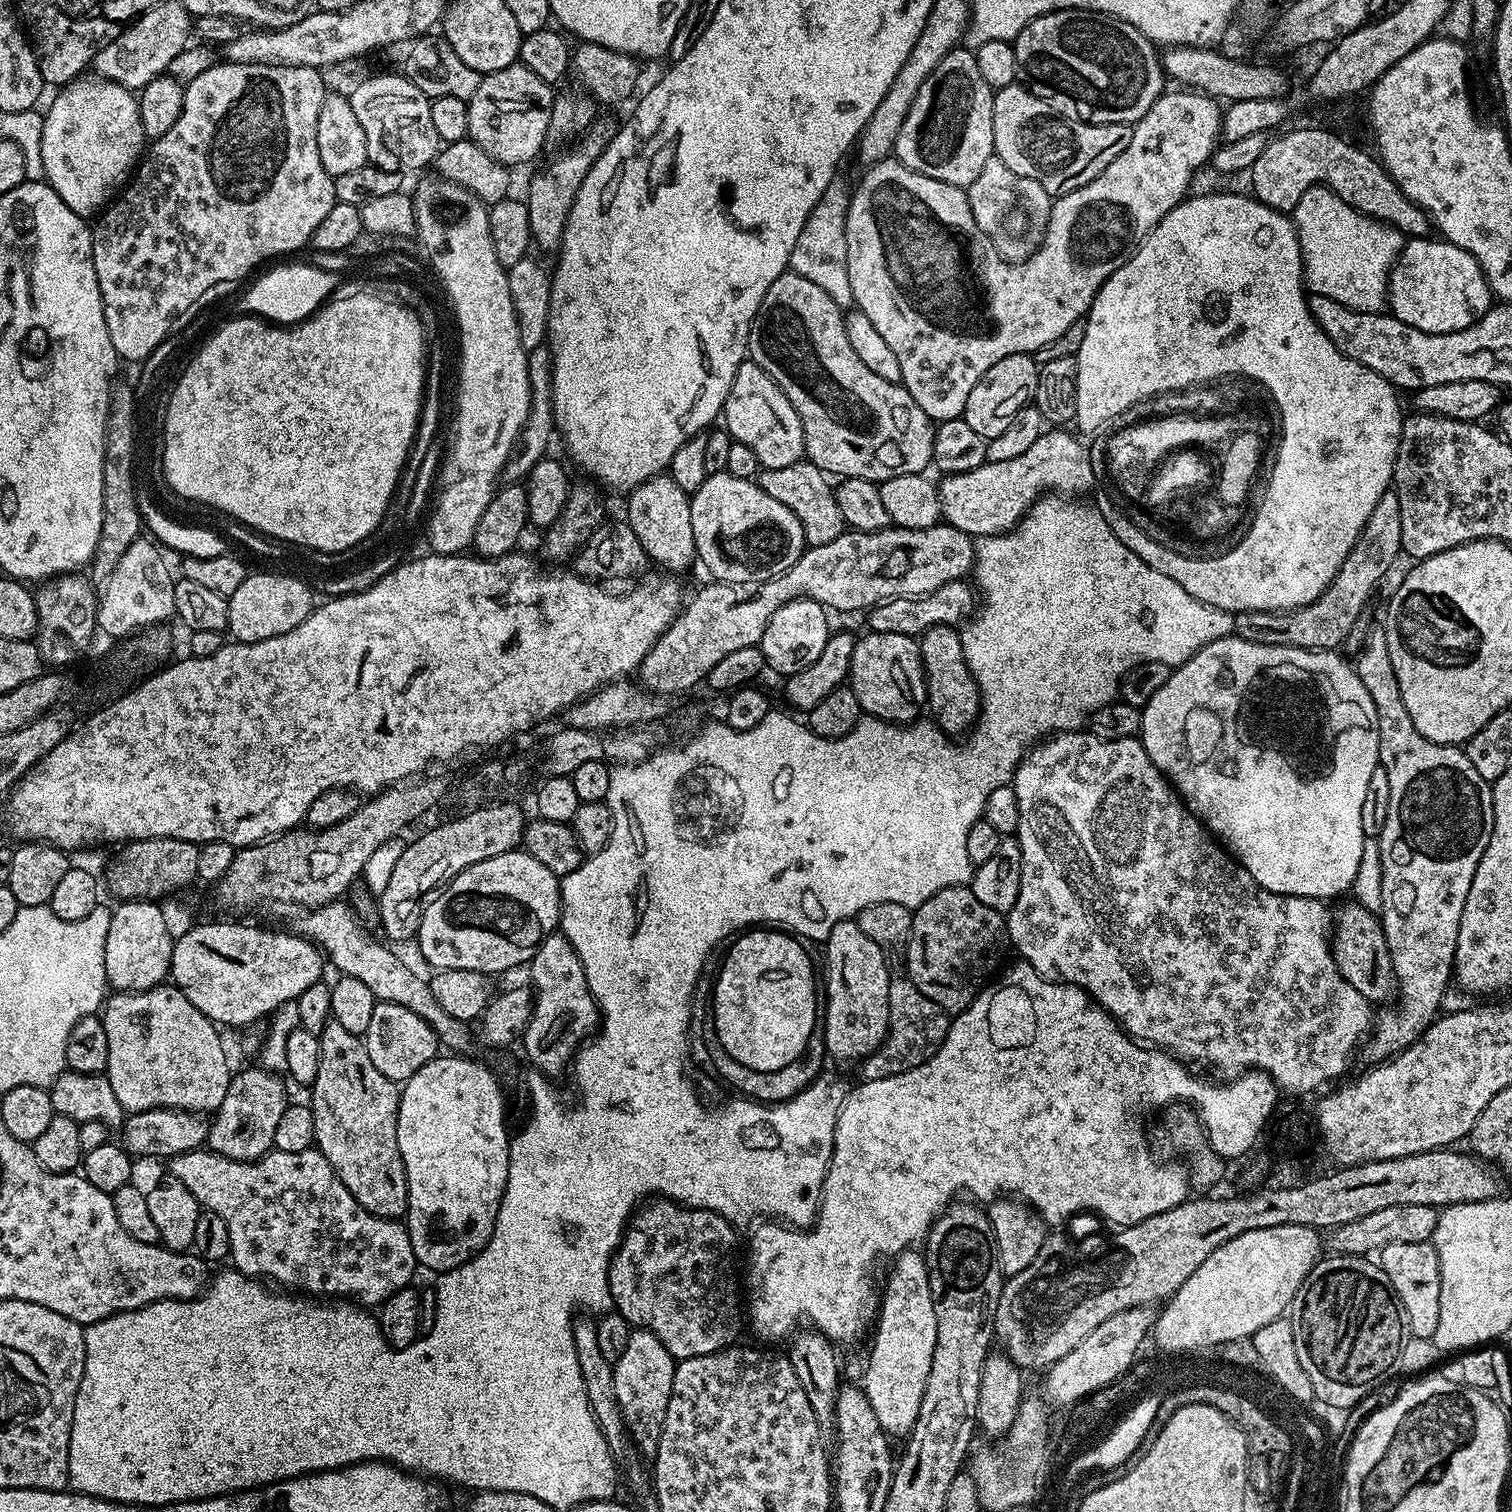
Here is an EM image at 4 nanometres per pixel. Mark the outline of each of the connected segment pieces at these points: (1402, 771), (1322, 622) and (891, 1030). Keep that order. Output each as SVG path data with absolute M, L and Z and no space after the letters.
M1376 630L1363 650L1356 669L1366 692L1374 702L1379 734L1379 765L1387 772L1390 785L1390 805L1387 819L1377 837L1381 864L1381 906L1379 920L1391 958L1392 974L1400 996L1378 1016L1371 1054L1386 1058L1403 1051L1424 1033L1441 1011L1440 1004L1446 984L1452 978L1458 926L1462 906L1469 893L1474 870L1481 860L1493 830L1493 798L1489 781L1482 778L1457 745L1434 743L1419 734L1402 702L1397 676L1390 661L1388 643L1383 631Z
M1389 490L1384 493L1384 497L1376 504L1376 509L1372 511L1372 516L1368 519L1368 525L1361 532L1356 540L1356 544L1350 550L1350 554L1344 560L1344 564L1338 570L1338 574L1332 579L1321 596L1314 604L1308 604L1305 608L1289 610L1283 614L1279 612L1238 612L1235 613L1232 622L1232 631L1239 640L1252 642L1254 644L1269 644L1270 646L1286 646L1287 648L1307 648L1309 650L1336 650L1343 642L1348 631L1356 622L1360 610L1364 606L1368 595L1377 589L1378 581L1382 574L1386 572L1391 564L1397 563L1402 549L1402 518L1400 517L1400 507L1395 491Z
M893 975L888 999L888 1034L879 1051L863 1061L863 1079L881 1080L922 1066L940 1048L948 1033L949 1023L949 1013L923 996L907 975Z

